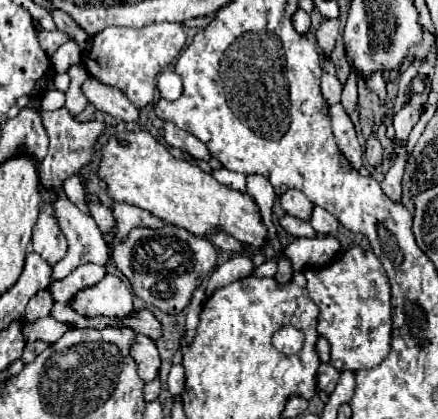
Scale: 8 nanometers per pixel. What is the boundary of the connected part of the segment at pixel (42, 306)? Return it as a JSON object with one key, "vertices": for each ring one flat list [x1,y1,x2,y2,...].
{"vertices":[[45,289,45,291,39,291,37,295,31,297,31,301,27,303,27,319,41,319,41,317,47,317,51,313,51,305,53,305,53,297,51,293]]}

